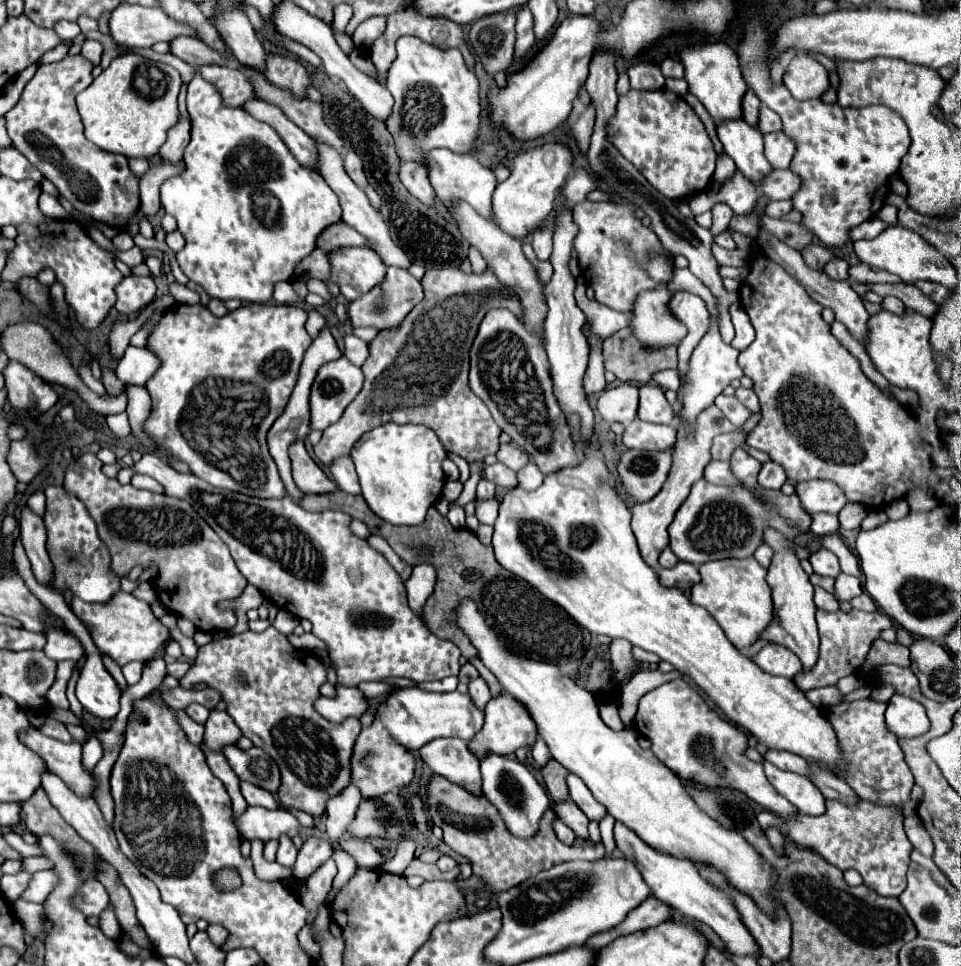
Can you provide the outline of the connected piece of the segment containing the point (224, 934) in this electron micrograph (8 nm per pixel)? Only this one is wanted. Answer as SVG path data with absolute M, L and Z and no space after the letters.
M209 924L206 931L211 941L217 946L221 946L229 936L229 932L223 926L220 929Z

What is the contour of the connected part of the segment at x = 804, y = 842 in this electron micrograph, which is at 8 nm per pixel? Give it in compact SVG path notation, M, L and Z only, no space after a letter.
M827 801L827 811L819 817L801 815L795 821L787 821L771 811L761 811L757 821L763 829L775 825L793 843L819 853L831 865L841 871L855 869L861 873L865 885L875 889L883 897L899 897L905 891L905 873L909 867L909 853L913 845L903 831L903 817L893 807L879 807L869 801L861 801L855 807L847 807L839 801Z

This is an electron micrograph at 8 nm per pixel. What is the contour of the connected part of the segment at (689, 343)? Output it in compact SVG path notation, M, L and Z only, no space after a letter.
M675 293L669 307L675 313L675 317L681 319L689 329L687 337L677 347L679 375L683 375L683 369L687 369L687 361L691 357L691 351L695 349L695 345L701 341L701 337L709 329L709 313L707 313L707 307L703 305L703 301L699 297L695 297L693 293Z

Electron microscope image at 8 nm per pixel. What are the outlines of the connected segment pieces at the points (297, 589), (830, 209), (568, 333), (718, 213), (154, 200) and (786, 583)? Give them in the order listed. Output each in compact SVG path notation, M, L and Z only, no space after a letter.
M145 453L141 461L133 465L133 471L157 479L165 487L165 493L169 497L189 501L195 511L227 543L239 571L251 585L267 595L277 607L285 607L295 617L305 617L313 623L313 635L327 643L339 685L357 687L359 683L385 681L387 677L409 677L421 683L459 675L459 647L451 641L435 637L423 625L419 615L407 605L407 589L399 573L385 561L381 553L373 551L365 539L359 539L349 531L349 515L339 511L309 513L289 497L269 501L227 489L217 489L191 473L179 473L171 469L171 465L167 465L167 461L157 453Z
M745 17L743 23L745 35L743 43L739 45L739 63L743 69L743 77L747 85L757 93L757 97L775 113L779 113L783 121L783 133L791 137L797 143L797 153L791 161L791 171L795 171L803 179L803 187L795 193L793 209L803 213L803 225L813 231L815 237L819 237L829 247L843 247L849 241L849 229L875 217L879 209L885 203L885 197L889 193L889 177L897 173L899 163L903 155L909 149L909 129L905 121L885 105L869 105L861 109L841 109L837 103L827 105L821 99L809 99L809 101L797 101L787 91L785 85L777 87L771 83L769 77L769 33L765 29L765 21L759 17Z
M569 207L557 209L553 253L549 259L553 265L553 277L545 287L547 305L549 305L549 313L545 319L545 349L547 349L547 357L549 357L549 365L551 365L553 393L559 401L561 409L565 413L577 413L581 417L581 431L585 435L589 435L591 427L593 427L593 411L587 405L585 391L583 391L583 373L585 373L587 361L589 361L589 345L587 345L587 337L581 331L585 325L585 315L577 307L575 297L573 297L577 283L575 283L575 277L571 275L571 269L569 269L569 259L571 259L575 235L577 235L577 225L573 221L571 209Z
M717 203L717 205L711 209L711 213L713 213L711 235L713 235L713 237L717 237L719 233L727 231L727 227L729 227L729 221L731 221L733 213L731 213L731 209L727 209L727 205L723 205L723 203Z
M159 159L157 165L151 165L145 175L139 181L139 189L141 189L141 211L145 217L157 215L161 209L161 201L159 201L159 187L163 185L163 181L167 181L169 177L177 177L185 167L185 161L167 161L167 159Z
M765 529L765 543L775 549L767 583L773 591L773 619L769 627L759 635L759 639L779 643L783 647L789 647L797 653L797 657L803 663L803 669L809 669L815 665L819 655L819 635L817 635L817 623L815 623L815 605L813 605L813 585L807 577L807 573L801 569L799 559L791 551L791 541L787 541L779 531Z

